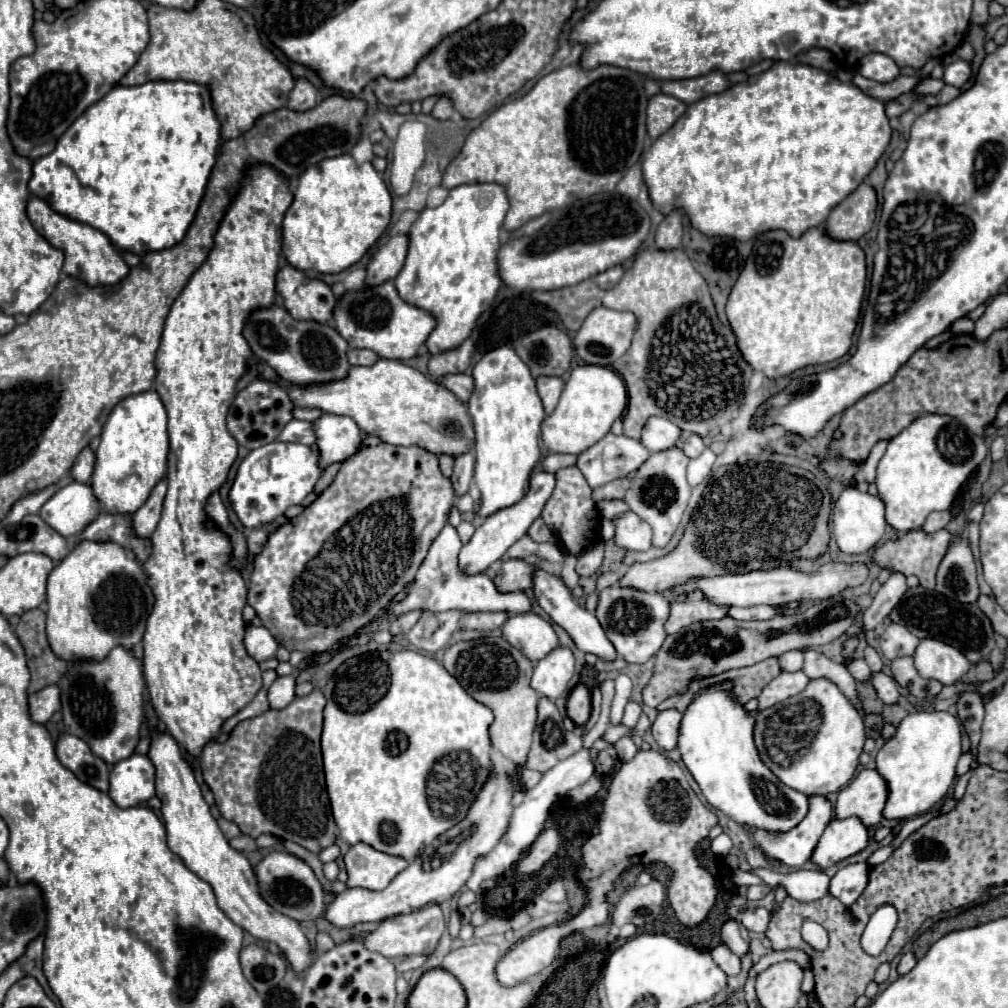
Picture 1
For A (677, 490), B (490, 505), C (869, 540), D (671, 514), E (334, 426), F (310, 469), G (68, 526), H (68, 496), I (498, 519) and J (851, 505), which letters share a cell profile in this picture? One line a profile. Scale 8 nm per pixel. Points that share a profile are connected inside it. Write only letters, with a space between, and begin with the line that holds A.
A D
B
C J
E
F
G H
I

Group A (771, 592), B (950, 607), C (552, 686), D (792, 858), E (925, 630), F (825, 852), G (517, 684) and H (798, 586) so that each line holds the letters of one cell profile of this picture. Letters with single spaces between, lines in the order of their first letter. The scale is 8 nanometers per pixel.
A H
B E
C
D
F
G

